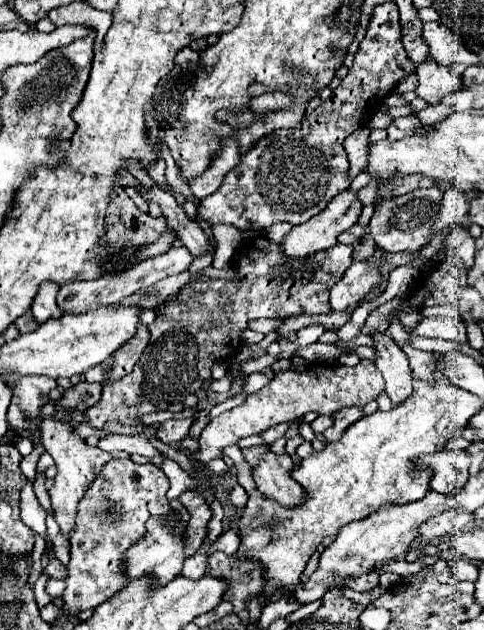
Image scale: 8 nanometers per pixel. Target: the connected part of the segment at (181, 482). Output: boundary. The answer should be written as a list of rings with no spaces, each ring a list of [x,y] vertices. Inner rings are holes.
[[[165,459],[163,465],[161,465],[161,471],[163,471],[163,473],[169,477],[169,481],[171,481],[171,487],[169,487],[169,491],[167,491],[167,499],[169,499],[169,501],[173,501],[175,497],[179,497],[185,489],[197,491],[197,487],[195,487],[195,483],[191,481],[191,477],[189,477],[175,461]]]

